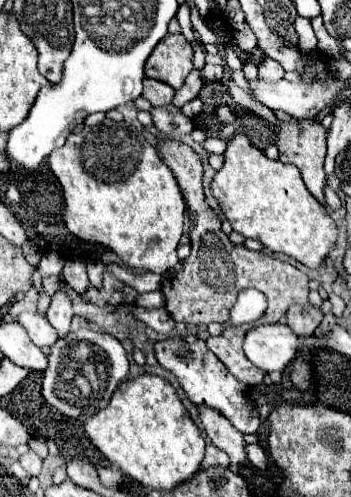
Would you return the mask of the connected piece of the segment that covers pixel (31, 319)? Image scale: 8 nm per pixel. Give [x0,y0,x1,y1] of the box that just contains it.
[17,313,59,347]

